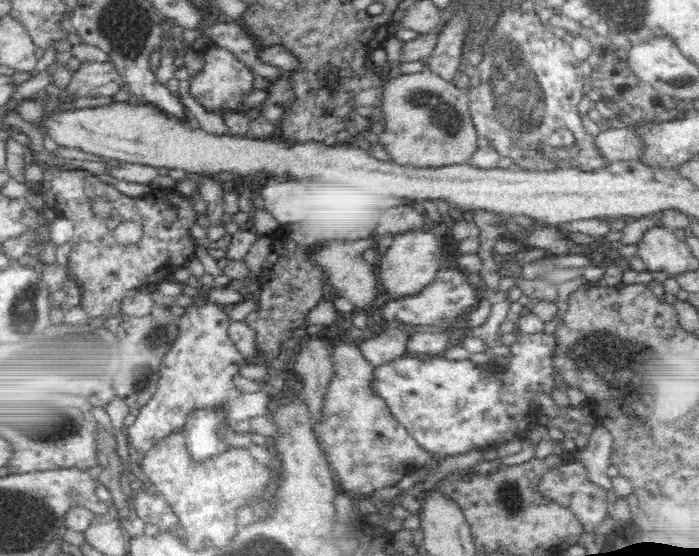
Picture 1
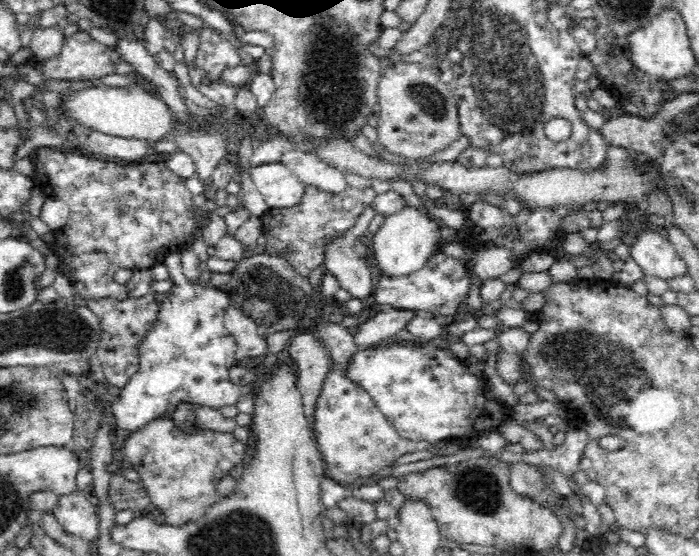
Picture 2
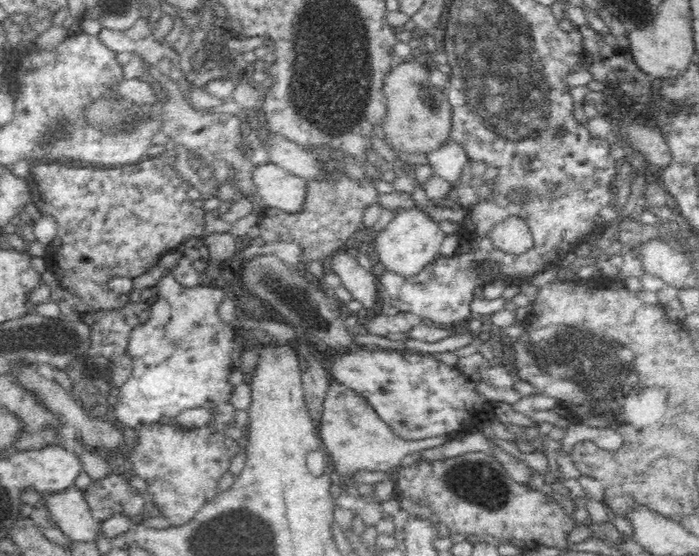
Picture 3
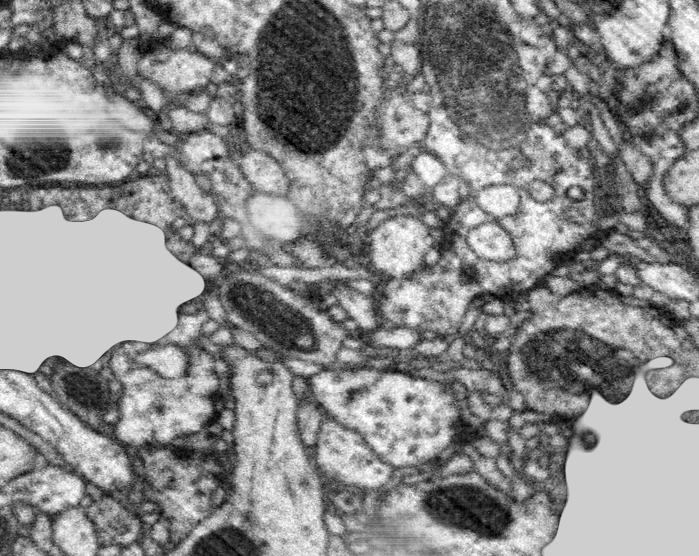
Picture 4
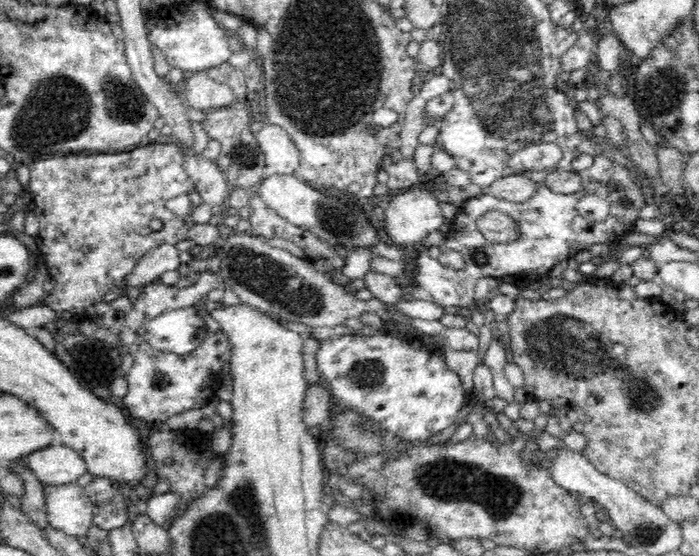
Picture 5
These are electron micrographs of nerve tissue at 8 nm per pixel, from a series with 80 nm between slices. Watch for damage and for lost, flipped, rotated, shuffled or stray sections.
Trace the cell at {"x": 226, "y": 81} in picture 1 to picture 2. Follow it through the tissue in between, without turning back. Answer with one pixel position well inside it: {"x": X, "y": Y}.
{"x": 216, "y": 53}

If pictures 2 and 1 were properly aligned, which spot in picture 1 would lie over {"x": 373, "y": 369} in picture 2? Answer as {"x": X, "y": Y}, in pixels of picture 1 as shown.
{"x": 386, "y": 384}

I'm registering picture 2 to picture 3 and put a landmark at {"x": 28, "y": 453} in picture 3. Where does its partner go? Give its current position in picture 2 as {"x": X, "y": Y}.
{"x": 32, "y": 449}

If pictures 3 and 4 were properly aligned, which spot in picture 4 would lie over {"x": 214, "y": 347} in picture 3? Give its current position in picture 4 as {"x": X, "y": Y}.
{"x": 202, "y": 372}

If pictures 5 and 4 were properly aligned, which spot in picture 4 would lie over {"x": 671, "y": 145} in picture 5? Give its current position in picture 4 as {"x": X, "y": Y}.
{"x": 644, "y": 153}

